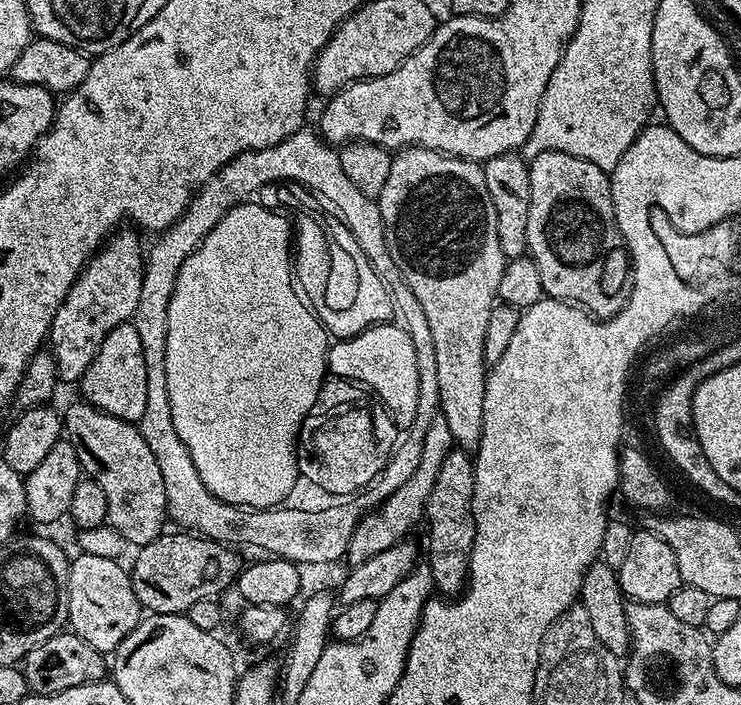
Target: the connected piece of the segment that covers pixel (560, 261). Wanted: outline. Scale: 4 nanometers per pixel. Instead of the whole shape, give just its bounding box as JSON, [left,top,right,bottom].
[526,150,630,320]

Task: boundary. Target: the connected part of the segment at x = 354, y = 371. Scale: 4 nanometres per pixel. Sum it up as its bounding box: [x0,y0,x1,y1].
[328,322,418,432]

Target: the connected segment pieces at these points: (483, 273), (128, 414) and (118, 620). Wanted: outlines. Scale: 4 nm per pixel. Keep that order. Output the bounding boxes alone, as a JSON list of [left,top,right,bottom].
[[378,148,506,454],[78,324,146,424],[68,552,142,654]]

